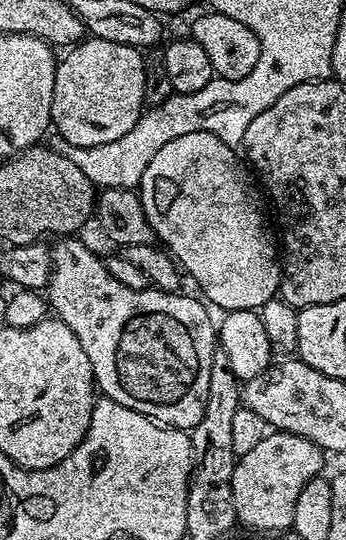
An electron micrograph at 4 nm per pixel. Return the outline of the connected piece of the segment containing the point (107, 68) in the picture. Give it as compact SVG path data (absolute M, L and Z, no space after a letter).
M86 38L63 56L66 57L58 60L50 115L56 132L58 128L57 135L72 146L85 148L104 146L104 142L124 138L142 117L147 103L143 53L120 42Z

